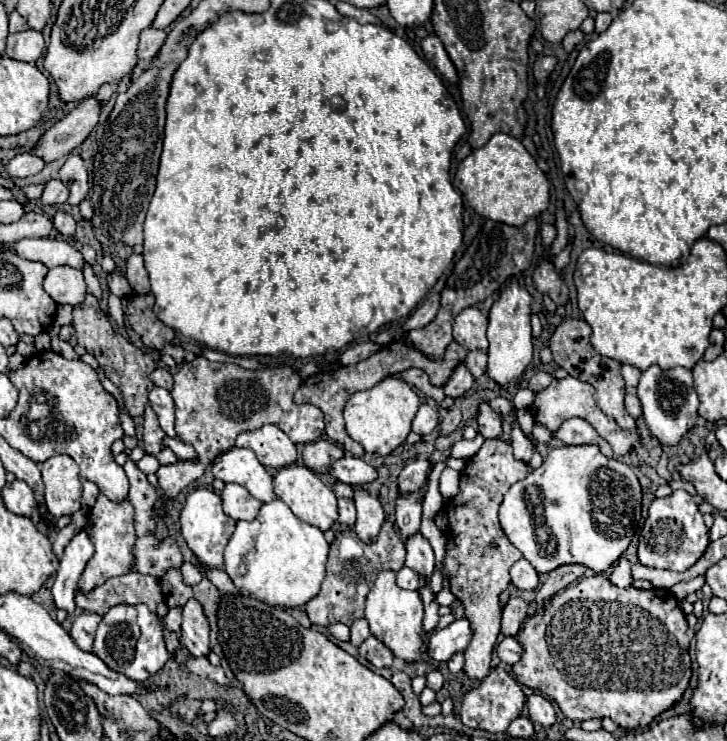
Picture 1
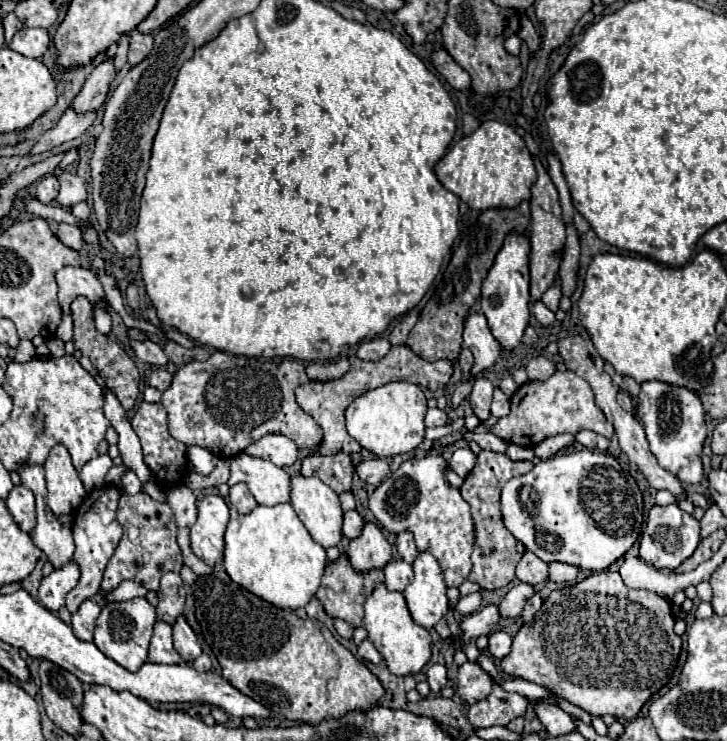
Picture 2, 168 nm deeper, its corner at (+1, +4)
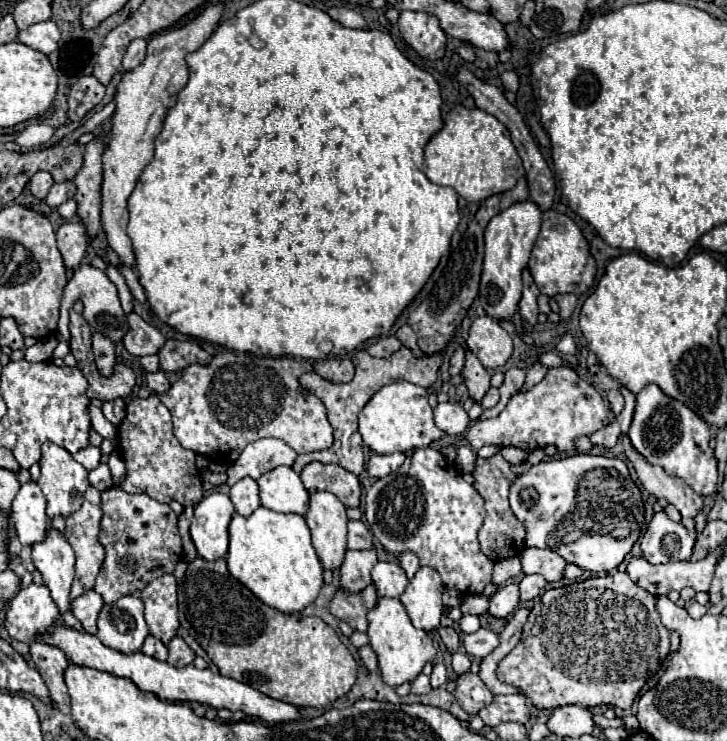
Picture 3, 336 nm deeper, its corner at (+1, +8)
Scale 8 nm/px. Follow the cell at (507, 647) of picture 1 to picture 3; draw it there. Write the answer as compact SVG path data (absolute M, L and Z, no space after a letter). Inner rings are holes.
M479 628L475 634L467 634L463 638L465 652L475 658L489 656L497 648L497 642L499 642L499 636L489 628Z

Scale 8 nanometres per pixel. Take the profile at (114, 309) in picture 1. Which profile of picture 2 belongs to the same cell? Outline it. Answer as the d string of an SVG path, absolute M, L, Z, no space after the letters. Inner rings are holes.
M137 342L137 346L133 346L137 358L145 364L153 364L153 366L165 366L167 358L163 354L163 348L155 342Z

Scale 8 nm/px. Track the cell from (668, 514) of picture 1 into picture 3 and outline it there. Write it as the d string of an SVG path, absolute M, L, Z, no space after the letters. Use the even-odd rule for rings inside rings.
M663 510L655 512L647 532L641 538L641 552L651 564L689 560L695 534L681 522L673 522Z

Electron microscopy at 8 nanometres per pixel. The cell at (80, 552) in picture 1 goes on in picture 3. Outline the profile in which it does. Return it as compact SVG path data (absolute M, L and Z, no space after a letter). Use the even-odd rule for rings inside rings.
M29 584L9 602L3 626L9 638L31 642L35 636L43 634L59 616L61 612L49 594L49 588L45 584Z

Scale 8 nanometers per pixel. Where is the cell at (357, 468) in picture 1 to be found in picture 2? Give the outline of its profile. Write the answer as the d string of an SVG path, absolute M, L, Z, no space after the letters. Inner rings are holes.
M371 458L371 460L365 460L357 466L359 478L367 484L373 484L373 486L377 486L387 476L387 472L389 472L389 464L381 458Z

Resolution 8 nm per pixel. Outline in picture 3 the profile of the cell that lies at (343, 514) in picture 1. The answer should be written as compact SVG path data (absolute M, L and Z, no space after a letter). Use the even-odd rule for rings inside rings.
M349 520L347 532L347 548L349 550L365 550L373 546L373 534L361 520Z

